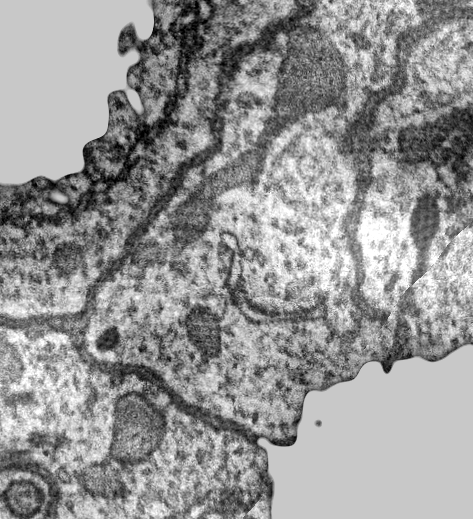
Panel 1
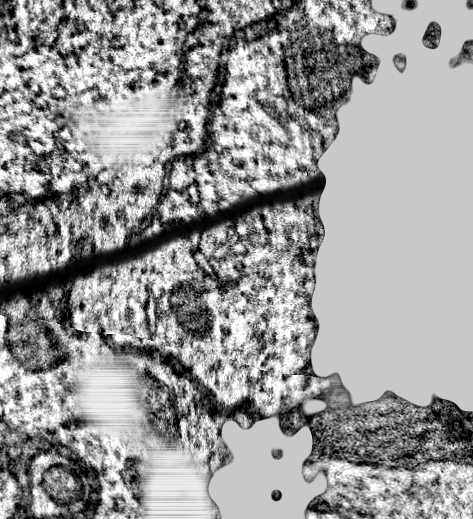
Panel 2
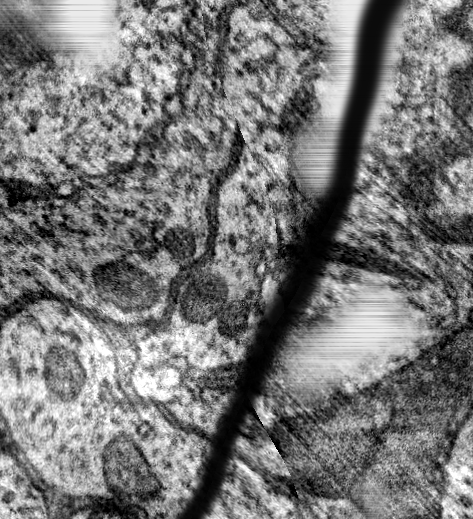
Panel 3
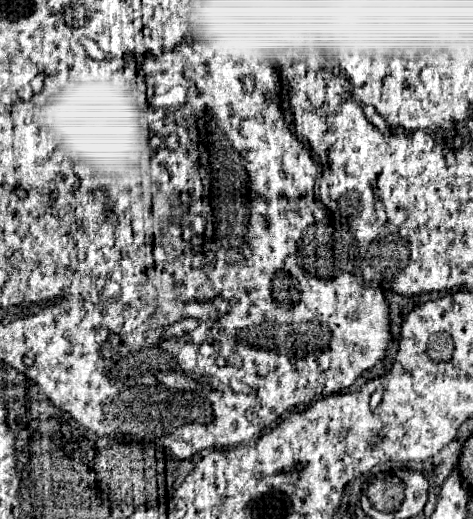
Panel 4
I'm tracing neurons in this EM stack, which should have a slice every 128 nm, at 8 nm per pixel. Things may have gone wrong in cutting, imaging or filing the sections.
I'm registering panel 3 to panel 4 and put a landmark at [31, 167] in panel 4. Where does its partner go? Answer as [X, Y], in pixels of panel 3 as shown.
[407, 139]

